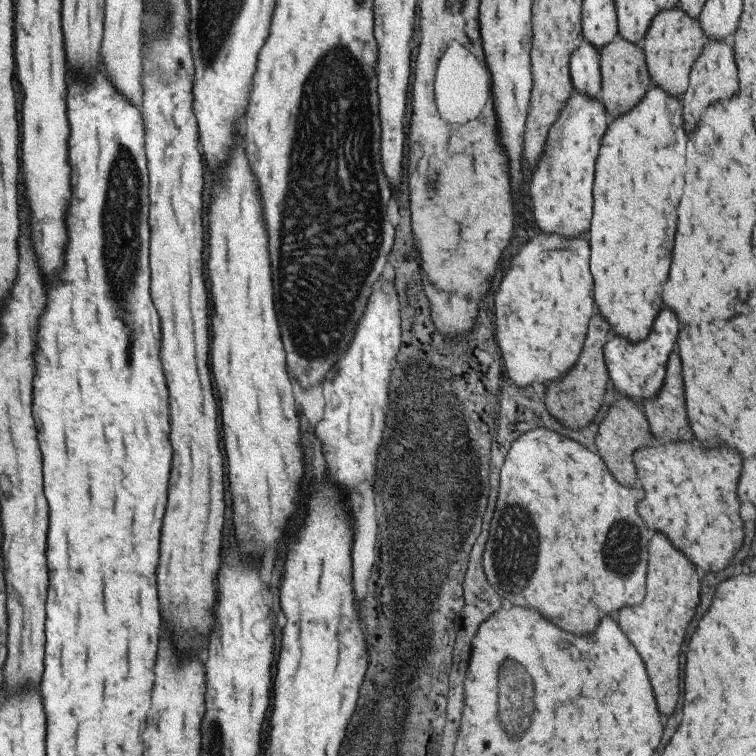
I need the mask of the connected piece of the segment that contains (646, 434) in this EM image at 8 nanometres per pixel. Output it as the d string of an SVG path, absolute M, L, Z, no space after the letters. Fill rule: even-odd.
M619 397L600 420L594 442L603 464L607 466L611 476L623 486L633 486L635 482L635 470L631 462L635 450L655 444L644 411L640 412L639 406L627 397Z

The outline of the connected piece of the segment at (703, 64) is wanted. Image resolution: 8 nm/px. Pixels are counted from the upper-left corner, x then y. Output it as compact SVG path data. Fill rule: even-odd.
M706 42L700 51L700 55L695 59L693 66L688 74L688 87L683 94L683 124L685 124L685 132L691 132L695 128L695 124L699 122L699 114L703 110L707 110L707 106L715 100L721 98L731 98L735 96L735 88L737 88L737 70L733 64L733 54L731 48L719 42Z

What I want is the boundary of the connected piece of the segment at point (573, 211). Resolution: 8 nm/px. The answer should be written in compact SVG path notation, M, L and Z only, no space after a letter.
M572 92L551 126L544 142L542 155L531 172L529 198L535 224L541 232L559 236L581 236L591 220L591 180L593 162L597 156L599 140L607 128L607 114L595 98Z

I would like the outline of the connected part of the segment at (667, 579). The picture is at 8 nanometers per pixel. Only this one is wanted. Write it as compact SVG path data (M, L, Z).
M653 534L649 542L649 560L644 576L644 589L647 594L639 606L621 608L617 624L623 628L627 640L639 652L639 658L645 664L649 682L653 686L657 710L669 716L679 700L679 652L685 640L685 630L693 618L693 608L699 600L699 578L687 558L679 554L663 534Z

